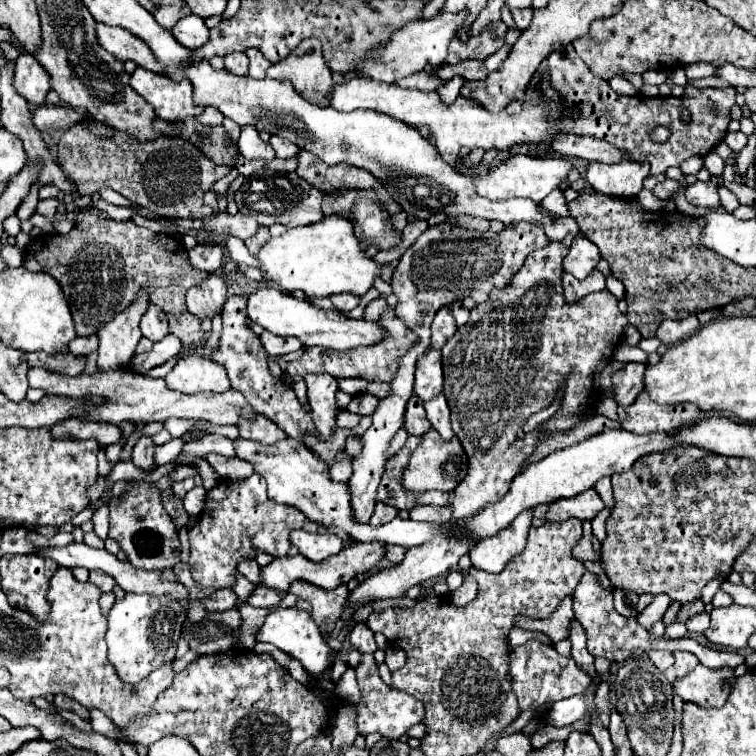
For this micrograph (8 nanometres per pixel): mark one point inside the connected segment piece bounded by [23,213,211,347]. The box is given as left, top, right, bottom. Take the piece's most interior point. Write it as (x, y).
(101, 264)

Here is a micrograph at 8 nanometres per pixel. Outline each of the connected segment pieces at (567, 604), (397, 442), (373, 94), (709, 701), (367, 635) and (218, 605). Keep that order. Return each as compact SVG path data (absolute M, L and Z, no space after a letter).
M567 596L561 605L557 607L555 615L551 615L549 619L545 621L531 621L531 619L521 619L517 621L519 627L525 627L525 629L535 629L535 631L545 631L553 643L561 641L561 639L567 639L569 637L569 629L571 629L571 619L573 619L573 605L572 596Z
M401 429L401 431L393 437L393 441L391 441L389 449L387 449L387 459L391 459L393 455L397 455L397 451L405 445L405 441L407 441L407 431L405 431L405 429Z
M353 77L343 85L335 85L331 93L331 107L339 111L353 111L353 109L373 109L387 113L403 123L409 125L427 125L435 133L435 147L439 155L443 155L443 161L449 165L457 163L459 149L469 147L469 149L485 149L489 151L491 147L499 151L507 151L513 145L519 143L539 143L545 141L547 137L547 115L543 107L525 107L517 115L509 115L507 111L499 113L489 113L483 107L477 107L475 101L457 97L451 105L441 103L441 97L435 91L419 91L419 89L403 89L397 85L389 85L383 81L367 79L367 77Z
M697 665L685 679L677 679L675 681L675 691L677 695L683 697L683 701L691 701L695 705L701 705L701 707L721 707L725 701L727 701L727 695L731 691L735 683L735 675L731 669L719 669L719 671L713 671L709 667L703 667L703 665Z
M357 623L349 633L349 643L353 649L361 653L375 653L377 645L373 639L373 631L365 623Z
M217 589L203 601L203 605L207 611L227 611L237 605L237 595L231 589Z

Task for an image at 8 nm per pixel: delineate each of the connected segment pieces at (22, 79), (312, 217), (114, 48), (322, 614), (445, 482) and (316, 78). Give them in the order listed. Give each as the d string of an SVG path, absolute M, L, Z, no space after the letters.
M21 53L19 59L15 61L15 71L13 71L13 87L21 97L25 97L33 105L43 105L45 95L51 89L49 83L49 73L45 67L37 63L37 59L29 53Z
M263 169L259 173L253 173L235 191L235 203L237 203L239 213L249 213L251 217L259 219L261 225L265 227L275 225L275 223L283 223L285 227L317 223L323 219L321 201L323 201L323 193L311 187L297 173L285 173L285 171L275 171L275 169Z
M97 23L95 27L97 41L117 59L121 61L135 61L141 67L151 69L153 73L163 73L157 63L153 63L153 53L141 43L133 33L121 29L121 27L109 27L105 23Z
M301 581L293 583L293 587L289 587L289 593L311 603L311 617L319 627L335 623L341 617L349 597L345 585L333 591L325 591L321 587L313 587L311 583L301 583Z
M427 431L417 449L411 453L411 459L403 471L403 487L407 491L413 493L425 493L425 491L443 491L449 493L457 487L457 483L461 483L461 479L465 479L467 475L467 455L459 443L459 439L455 437L453 441L445 443L437 431Z
M313 37L301 41L285 59L273 63L267 77L289 79L301 97L323 107L327 105L325 95L333 89L331 71L321 55L321 43Z

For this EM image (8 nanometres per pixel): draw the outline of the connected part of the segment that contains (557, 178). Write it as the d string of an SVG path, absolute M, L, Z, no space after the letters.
M511 155L503 159L493 171L487 175L475 177L475 191L481 197L487 197L491 201L511 199L511 197L525 197L535 203L541 203L553 189L559 187L563 179L567 179L567 173L571 169L571 163L565 157L553 157L553 159L539 159L539 157L527 157L527 155Z

